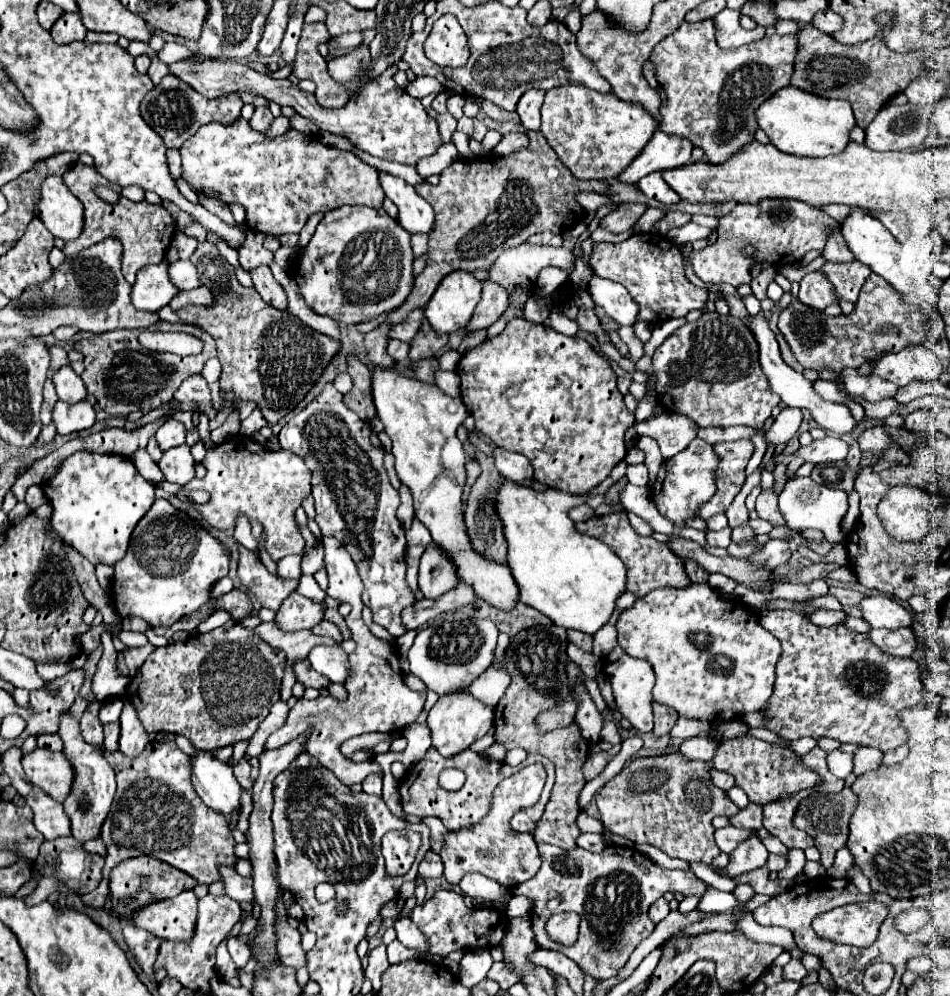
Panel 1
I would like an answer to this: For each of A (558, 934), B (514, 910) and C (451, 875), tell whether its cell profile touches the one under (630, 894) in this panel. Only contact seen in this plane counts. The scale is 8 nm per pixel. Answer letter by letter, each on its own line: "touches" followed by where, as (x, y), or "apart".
A: touches (578, 928)
B: touches (527, 898)
C: touches (536, 872)

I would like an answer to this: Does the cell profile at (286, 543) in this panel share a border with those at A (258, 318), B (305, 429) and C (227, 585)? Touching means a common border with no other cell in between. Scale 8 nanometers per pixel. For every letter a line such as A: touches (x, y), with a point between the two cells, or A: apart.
A: touches (227, 440)
B: touches (305, 464)
C: apart

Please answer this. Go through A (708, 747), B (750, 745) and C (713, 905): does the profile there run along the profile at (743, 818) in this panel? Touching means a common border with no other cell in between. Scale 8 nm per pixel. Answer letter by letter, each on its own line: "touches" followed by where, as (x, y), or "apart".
A: apart
B: touches (756, 803)
C: apart

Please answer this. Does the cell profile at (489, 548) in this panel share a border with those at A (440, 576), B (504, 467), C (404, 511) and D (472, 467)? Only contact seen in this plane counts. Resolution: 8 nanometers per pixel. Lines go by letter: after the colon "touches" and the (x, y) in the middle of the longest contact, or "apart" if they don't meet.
A: apart
B: touches (496, 468)
C: apart
D: touches (476, 478)

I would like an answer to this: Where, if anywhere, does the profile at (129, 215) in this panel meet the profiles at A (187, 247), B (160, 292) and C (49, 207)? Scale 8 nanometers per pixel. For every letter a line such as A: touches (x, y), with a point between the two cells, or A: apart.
A: touches (173, 237)
B: touches (143, 267)
C: touches (79, 202)

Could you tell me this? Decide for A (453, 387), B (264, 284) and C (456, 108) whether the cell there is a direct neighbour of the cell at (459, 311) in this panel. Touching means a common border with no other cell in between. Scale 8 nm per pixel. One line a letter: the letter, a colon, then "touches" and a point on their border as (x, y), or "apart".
A: apart
B: apart
C: apart

